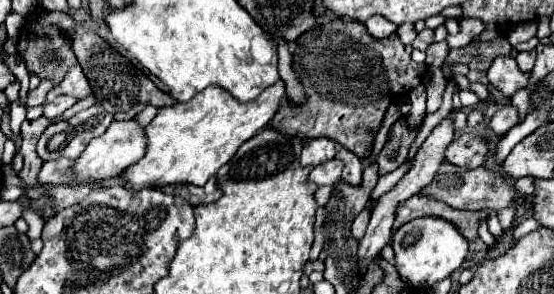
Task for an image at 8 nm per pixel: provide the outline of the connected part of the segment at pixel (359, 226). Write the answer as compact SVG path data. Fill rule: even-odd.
M363 210L355 220L353 220L353 226L351 226L351 232L353 232L353 238L359 242L365 234L365 228L367 228L367 220L369 220L369 214L367 210Z

